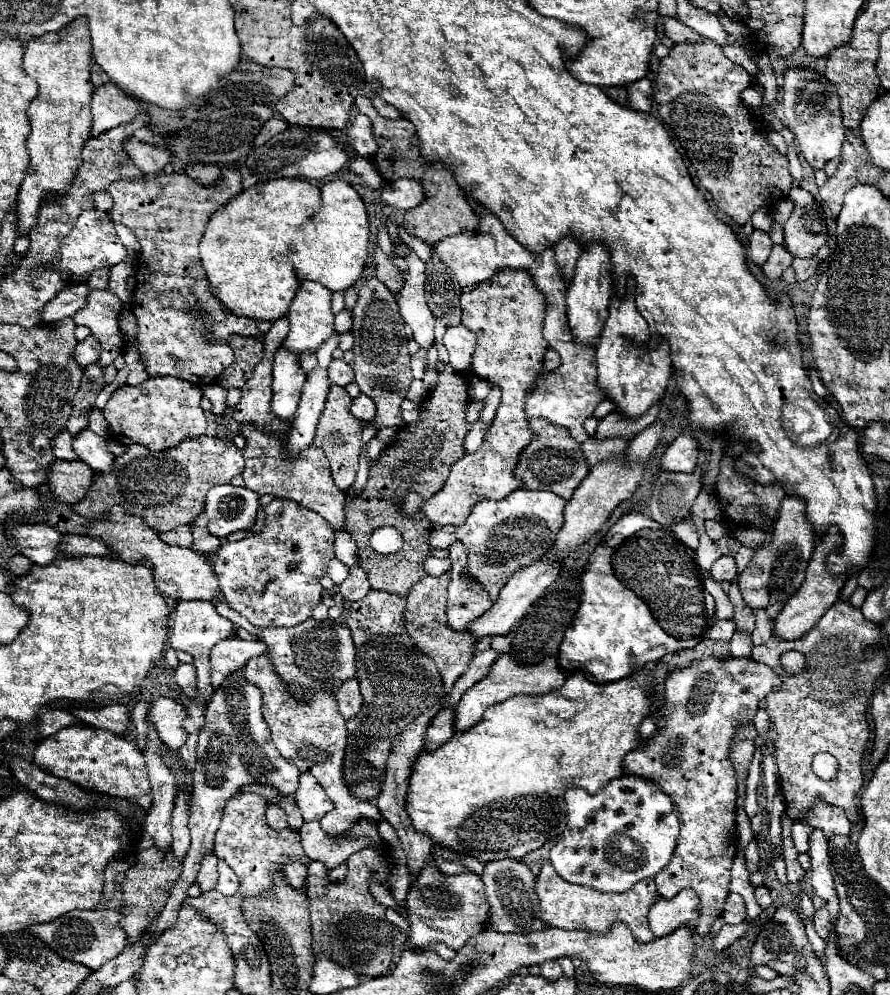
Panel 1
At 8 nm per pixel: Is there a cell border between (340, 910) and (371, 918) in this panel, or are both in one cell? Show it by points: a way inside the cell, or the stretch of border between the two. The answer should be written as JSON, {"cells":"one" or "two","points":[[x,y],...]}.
{"cells":"one","points":[[365,918]]}

